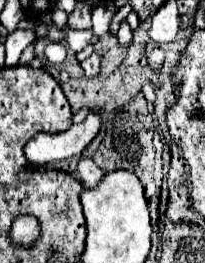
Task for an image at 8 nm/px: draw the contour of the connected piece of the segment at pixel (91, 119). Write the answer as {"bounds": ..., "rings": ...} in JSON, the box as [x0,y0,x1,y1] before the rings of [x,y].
{"bounds":[25,111,99,167],"rings":[[[89,111],[81,125],[73,125],[63,133],[37,133],[25,145],[27,163],[33,167],[45,167],[73,155],[79,155],[99,131],[99,113]]]}

